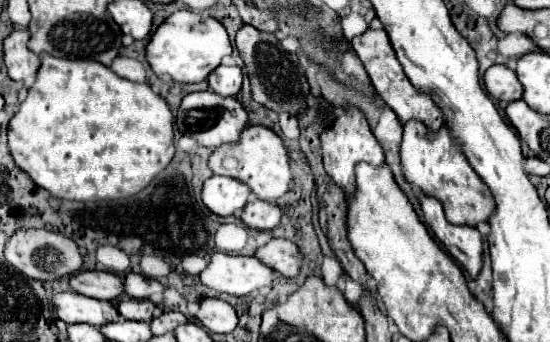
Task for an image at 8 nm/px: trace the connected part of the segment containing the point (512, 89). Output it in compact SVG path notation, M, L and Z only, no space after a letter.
M490 66L484 72L484 86L486 92L496 100L512 102L522 98L522 84L516 78L516 72L508 66Z

